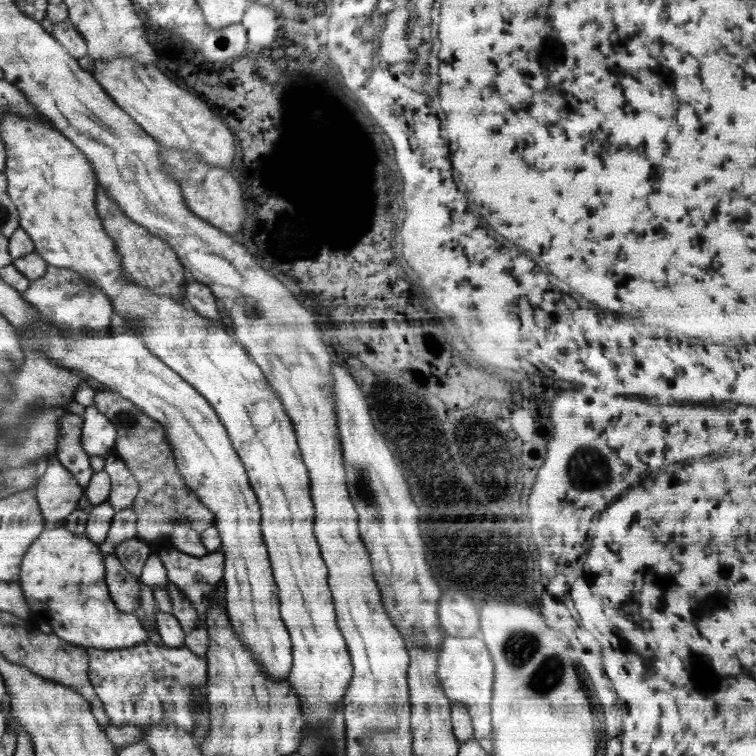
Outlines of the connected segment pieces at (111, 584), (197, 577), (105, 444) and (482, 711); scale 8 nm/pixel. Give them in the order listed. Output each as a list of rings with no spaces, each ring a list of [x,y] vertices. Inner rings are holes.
[[[112,554],[104,555],[105,581],[120,612],[132,613],[140,606],[140,581]]]
[[[176,548],[160,549],[157,552],[166,567],[169,582],[175,584],[180,592],[186,594],[186,598],[192,602],[192,608],[198,612],[202,626],[206,627],[206,612],[210,606],[210,596],[214,594],[214,590],[217,589],[219,581],[223,580],[224,576],[224,551],[209,552],[200,558],[184,554]]]
[[[94,404],[85,407],[81,445],[88,455],[113,453],[116,435],[114,425],[98,412]]]
[[[481,632],[470,638],[446,636],[438,655],[438,678],[444,694],[451,702],[463,704],[470,714],[474,739],[487,753],[492,754],[491,699],[494,686],[494,662]]]

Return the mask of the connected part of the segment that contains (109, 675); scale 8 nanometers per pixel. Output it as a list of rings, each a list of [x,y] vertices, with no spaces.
[[[151,640],[123,649],[86,649],[89,681],[111,724],[146,728],[169,721],[188,733],[195,730],[199,705],[207,699],[205,656],[196,656],[186,646],[159,646]]]

